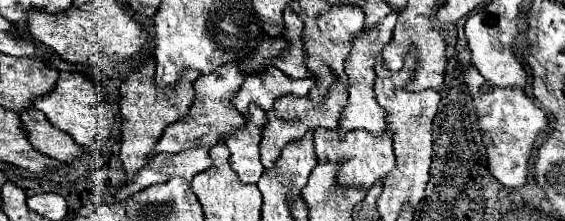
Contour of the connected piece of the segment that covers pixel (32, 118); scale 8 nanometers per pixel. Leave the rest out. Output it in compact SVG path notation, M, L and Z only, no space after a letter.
M29 109L21 113L21 121L31 139L31 145L37 151L63 163L73 163L81 159L81 155L85 153L85 149L77 145L73 137L69 137L69 133L61 131L59 127L53 127L53 123L49 123L47 117L37 109Z

